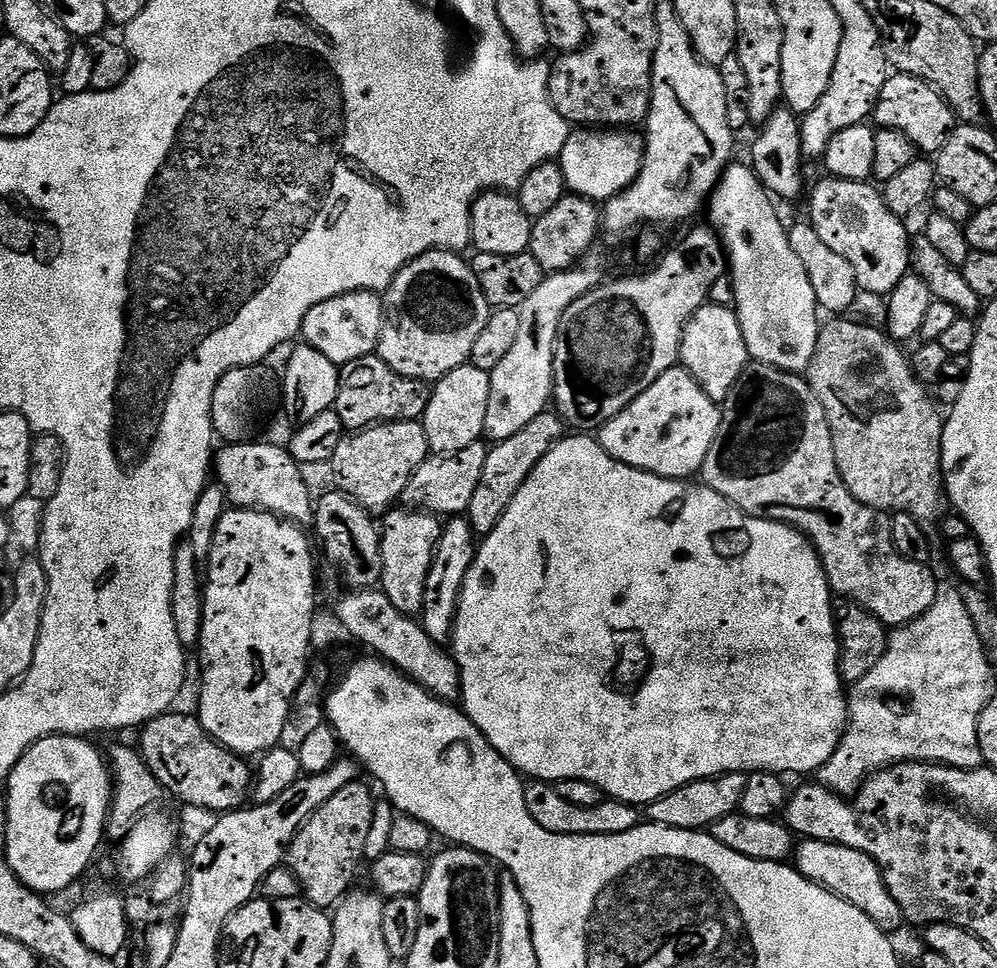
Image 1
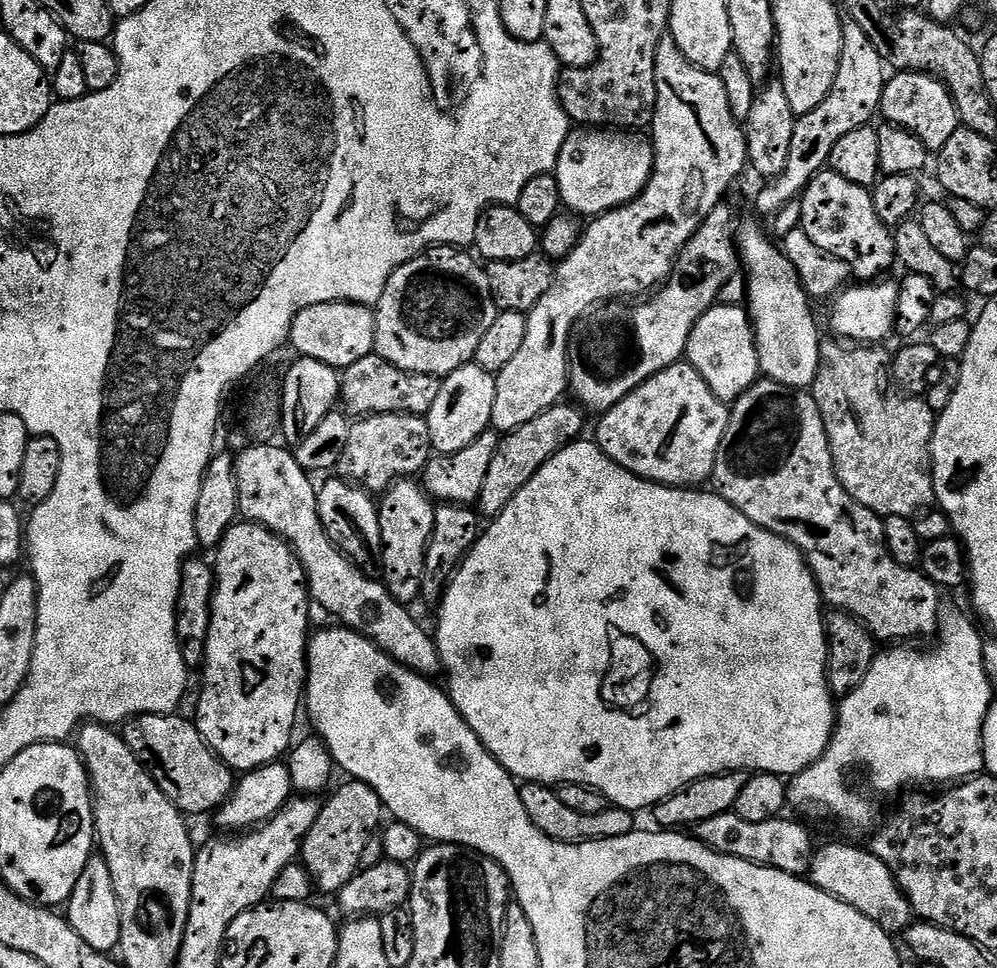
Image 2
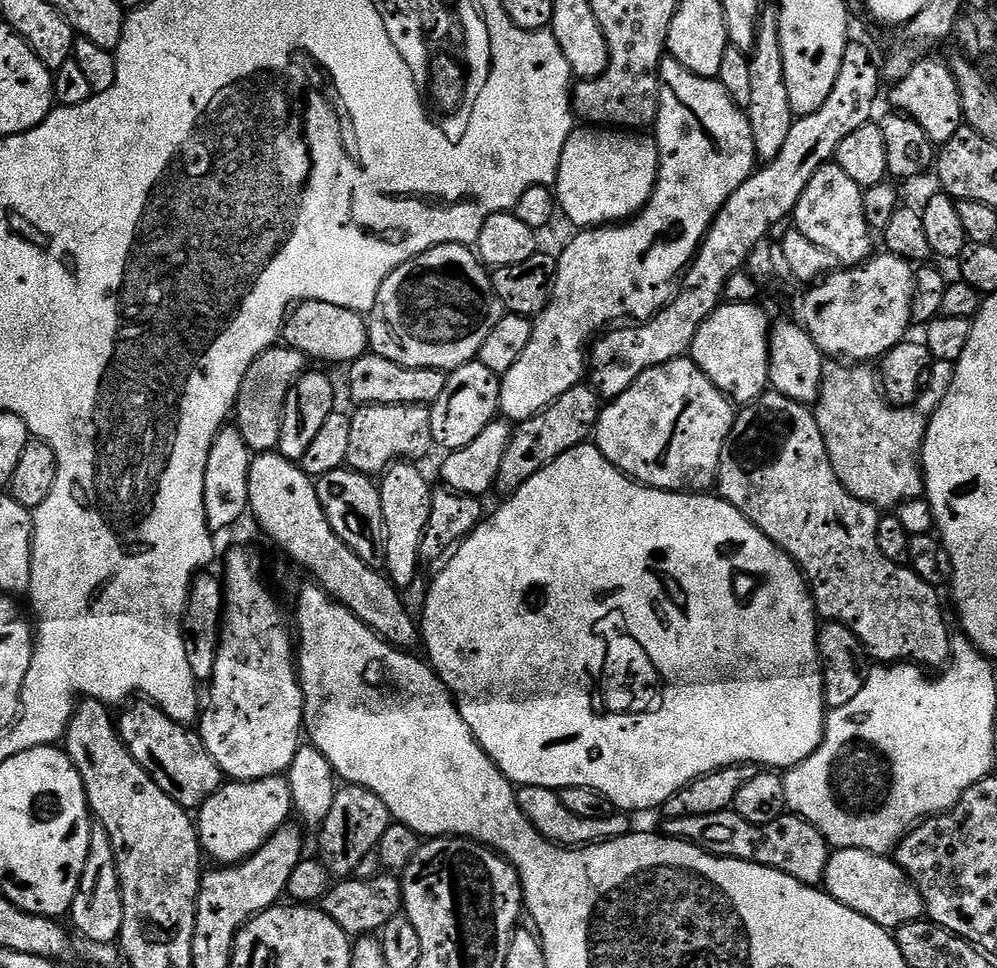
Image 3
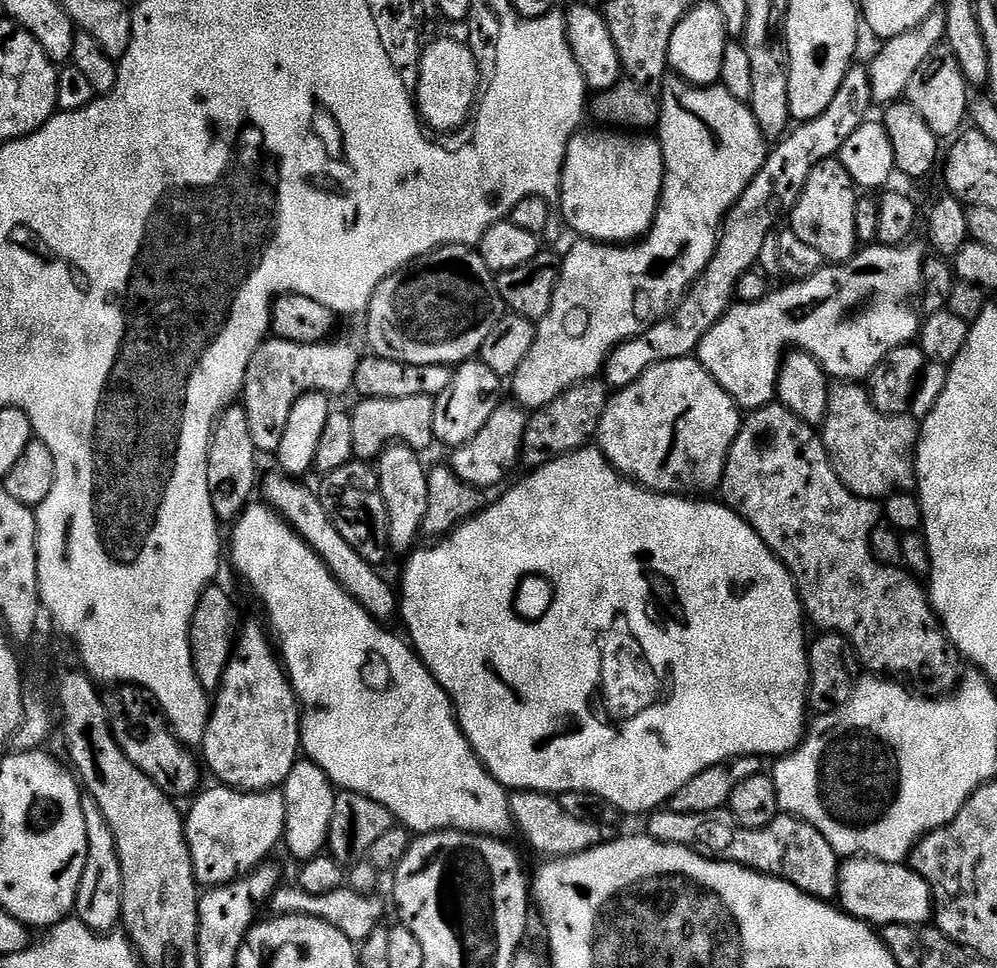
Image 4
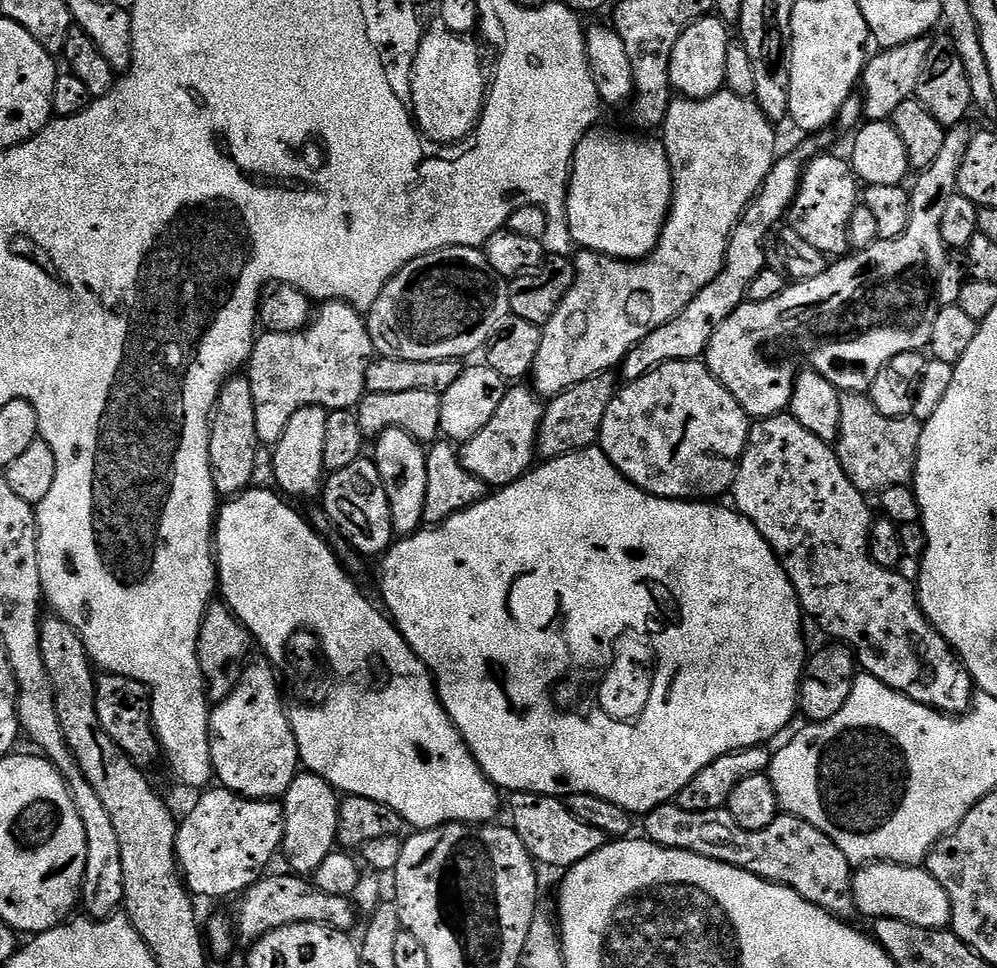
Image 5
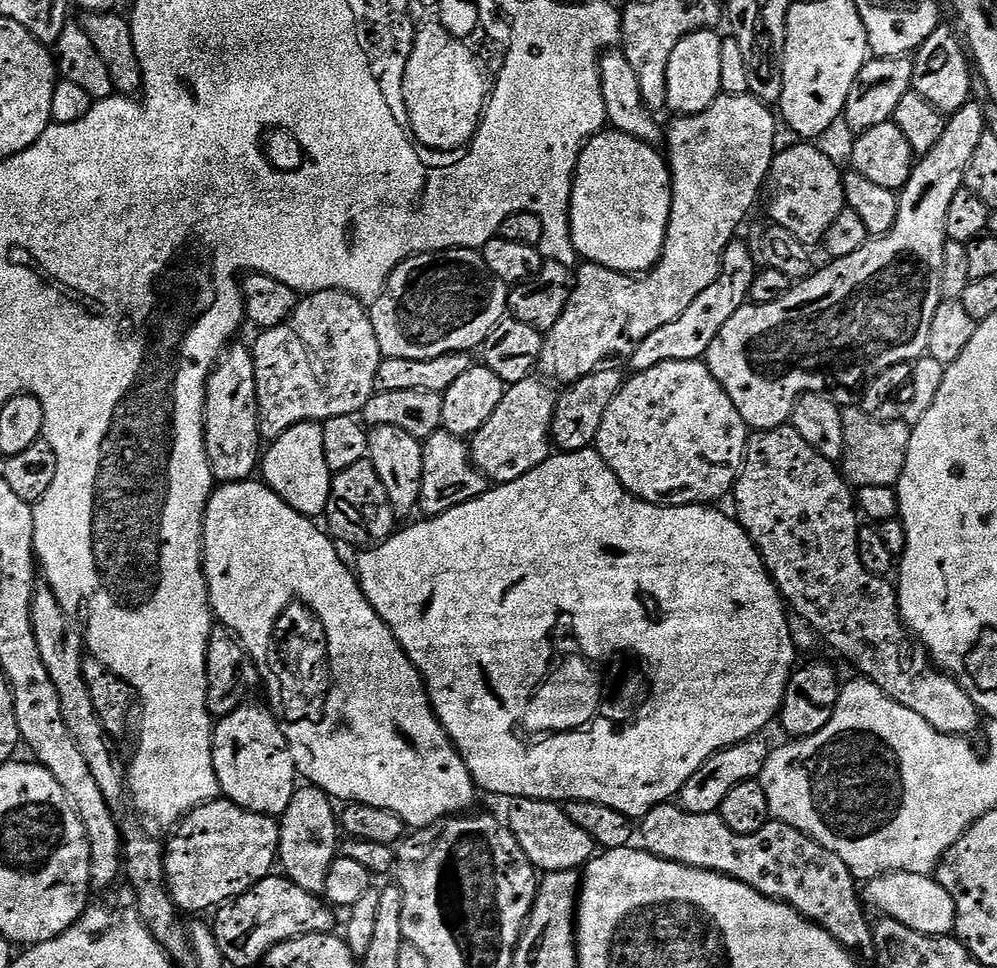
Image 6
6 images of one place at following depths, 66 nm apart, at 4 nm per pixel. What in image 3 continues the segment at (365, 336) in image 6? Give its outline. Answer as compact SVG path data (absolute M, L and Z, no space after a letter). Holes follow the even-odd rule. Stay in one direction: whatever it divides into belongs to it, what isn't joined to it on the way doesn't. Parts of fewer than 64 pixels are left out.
M287 346L268 348L246 370L246 378L242 378L242 386L238 390L236 407L234 409L234 427L246 438L246 446L254 454L261 452L275 452L280 446L280 435L282 434L282 418L286 410L286 398L290 394L293 384L297 378L303 376L306 371L306 358L301 352L295 352Z

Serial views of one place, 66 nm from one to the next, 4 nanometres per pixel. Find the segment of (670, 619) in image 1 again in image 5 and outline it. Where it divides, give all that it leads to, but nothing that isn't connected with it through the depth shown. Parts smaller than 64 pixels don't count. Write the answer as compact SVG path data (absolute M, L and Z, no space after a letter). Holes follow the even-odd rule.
M593 446L593 447L590 447L590 448L581 448L581 449L580 449L580 451L579 451L579 452L571 452L571 453L570 453L570 454L566 454L566 455L565 455L565 456L559 456L559 458L558 458L558 459L556 459L556 460L546 460L546 461L543 461L543 463L541 463L541 464L540 464L540 465L539 465L539 466L536 466L536 467L533 467L533 468L532 468L532 469L531 469L531 470L529 470L529 471L527 471L527 472L525 472L525 473L524 473L524 475L523 475L523 476L521 476L521 477L520 477L520 479L519 479L519 480L515 480L515 482L514 482L514 483L512 483L512 484L508 484L508 485L507 485L507 486L506 486L506 487L504 487L504 488L502 488L502 489L499 489L499 490L496 490L496 491L493 491L493 492L492 492L492 493L491 493L491 494L489 494L489 495L487 495L487 496L485 496L485 497L484 497L484 500L483 500L483 501L482 501L482 502L478 502L478 503L477 503L477 504L475 504L475 505L474 505L474 506L470 506L470 507L469 507L469 508L467 508L467 509L466 509L466 510L462 510L462 511L461 511L461 512L459 512L459 513L458 513L458 514L454 514L454 515L453 515L453 516L452 516L452 517L450 517L450 518L449 518L449 520L443 520L443 521L442 521L442 522L441 522L441 524L437 524L437 525L435 525L435 526L428 526L428 527L425 527L425 528L424 528L424 529L423 529L423 530L421 530L421 531L419 531L419 532L416 532L416 533L414 533L414 535L413 535L413 536L406 536L406 537L403 537L403 538L400 538L400 539L397 539L397 540L396 540L396 541L395 541L395 543L393 543L393 545L392 545L392 547L391 547L391 548L389 548L389 549L388 549L388 551L387 551L387 552L385 552L385 553L384 553L384 555L383 555L383 557L382 557L382 559L381 559L381 560L380 560L380 561L379 561L379 564L380 564L380 563L381 563L381 564L380 564L380 596L381 596L381 598L382 598L382 599L384 599L384 604L385 604L385 605L384 605L384 604L383 604L383 607L384 607L384 608L385 608L385 609L386 609L386 612L387 612L387 615L388 615L388 616L389 616L389 617L390 617L390 619L391 619L391 621L392 621L392 623L393 623L393 624L395 624L395 626L396 626L396 628L397 628L397 629L398 629L398 630L399 630L399 631L400 631L400 633L401 633L401 634L402 634L402 635L403 635L403 636L404 636L404 641L406 641L406 642L407 642L407 644L409 644L409 645L410 645L410 647L411 647L411 648L412 648L412 652L413 652L413 654L415 654L415 656L416 656L416 657L418 657L418 659L419 659L419 660L420 660L420 661L422 661L422 663L423 663L423 664L425 664L425 666L426 666L426 667L428 667L428 670L429 670L429 672L431 672L431 673L432 673L432 678L433 678L433 681L434 681L434 687L435 687L435 690L436 690L436 695L437 695L437 696L439 696L439 697L440 697L440 704L441 704L441 705L442 705L442 706L443 706L443 707L444 707L444 709L445 709L445 710L446 710L446 711L447 711L447 712L448 712L448 716L449 716L449 718L451 718L451 719L452 719L452 725L453 725L453 726L454 726L454 727L455 727L455 728L457 728L457 729L458 729L458 730L459 730L459 731L460 731L460 737L462 737L462 739L463 739L463 740L464 740L464 741L465 741L465 742L466 742L466 746L467 746L467 747L468 747L468 748L469 748L469 749L470 749L470 750L471 750L471 751L472 751L472 756L473 756L473 758L475 758L475 759L476 759L476 760L477 760L477 761L478 761L478 763L479 763L479 764L480 764L480 770L481 770L481 772L483 772L483 773L484 773L484 775L485 775L485 776L487 776L487 777L488 777L488 779L489 779L489 780L491 780L491 781L492 781L492 783L493 783L493 784L495 784L495 785L496 785L496 787L497 787L497 789L500 789L500 790L505 790L505 789L504 789L504 788L508 788L508 789L507 789L507 791L508 791L508 792L509 792L509 793L514 793L514 792L537 792L537 793L538 793L538 794L542 794L542 795L543 795L543 796L555 796L555 797L557 797L557 798L567 798L567 797L570 797L570 796L573 796L573 794L575 794L575 792L577 792L577 793L578 793L578 794L594 794L594 795L595 795L595 796L597 796L597 797L598 797L598 798L606 798L606 802L614 802L614 806L622 806L622 810L626 810L626 811L627 811L627 812L631 812L631 813L633 813L633 814L647 814L647 813L650 813L650 812L653 812L653 811L654 811L654 810L655 810L655 809L656 809L656 808L661 808L661 807L662 807L662 805L663 805L663 804L666 804L666 803L669 803L669 802L672 802L672 801L675 801L675 798L676 798L676 795L677 795L677 794L679 794L679 793L680 793L680 791L681 791L681 790L682 790L682 786L686 786L686 782L690 782L690 778L694 778L694 774L698 774L698 770L702 770L702 769L703 769L703 768L705 768L705 767L706 767L706 766L710 766L710 762L714 762L714 761L715 761L715 760L717 760L717 759L718 759L718 758L722 758L722 757L723 757L723 756L725 756L725 755L726 755L726 754L730 754L730 753L731 753L731 752L741 752L741 750L743 750L743 748L759 748L759 747L761 747L761 746L764 746L764 745L767 745L767 744L768 744L768 743L769 743L769 742L772 742L772 741L768 741L768 740L772 740L772 739L774 739L774 738L775 738L775 736L776 736L776 735L778 735L778 734L779 734L779 732L780 732L780 731L782 731L782 730L783 730L783 728L784 728L784 727L786 727L786 726L787 726L787 724L788 724L788 723L790 723L790 722L791 722L791 720L792 720L792 715L793 715L793 716L794 716L794 717L795 717L795 716L796 716L796 715L797 715L797 712L798 712L798 701L799 701L799 698L800 698L800 677L801 677L801 676L803 676L803 675L804 675L804 662L805 662L805 659L806 659L806 651L805 651L805 652L804 652L804 632L803 632L803 630L802 630L802 629L800 629L800 620L801 620L801 621L802 621L802 609L801 609L801 606L800 606L800 603L799 603L799 602L798 602L798 598L797 598L797 597L796 597L796 591L795 591L795 590L793 590L793 589L792 589L792 584L791 584L791 583L790 583L790 582L789 582L789 580L788 580L788 576L787 576L787 574L786 574L786 573L785 573L785 572L784 572L784 567L782 567L782 565L781 565L781 564L780 564L780 561L779 561L779 560L777 560L777 559L776 559L776 556L775 556L775 554L774 554L774 553L773 553L773 552L772 552L772 547L770 547L770 546L769 546L769 544L768 544L768 543L767 543L767 542L766 542L766 541L764 541L764 539L763 539L763 538L762 538L762 534L758 534L758 530L757 530L757 529L756 529L756 528L755 528L755 526L754 526L754 525L753 525L753 524L751 524L751 523L750 523L750 522L749 522L749 520L745 520L745 519L744 519L744 517L743 517L743 516L741 516L741 515L740 515L740 513L739 513L739 512L737 512L737 511L735 511L735 510L733 510L733 509L732 509L732 508L731 508L731 507L728 507L728 508L729 508L729 509L728 509L728 508L719 508L719 506L718 506L718 505L719 505L719 503L716 503L716 502L693 502L693 501L690 501L690 500L663 500L663 499L662 499L662 497L660 497L660 496L651 496L651 494L649 494L649 493L648 493L648 492L644 492L644 491L643 491L643 490L642 490L642 489L640 489L640 488L637 488L637 487L636 487L636 485L634 485L634 484L631 484L631 482L629 482L629 480L628 480L628 479L626 479L626 478L625 478L625 477L624 477L624 475L623 475L623 474L621 474L621 473L620 473L620 471L619 471L619 470L618 470L618 469L616 469L616 468L615 468L615 467L614 467L614 465L613 465L613 464L611 464L611 462L609 462L609 460L608 460L608 459L607 459L607 458L606 458L606 454L605 454L605 453L604 453L604 452L603 452L603 450L602 450L602 449L601 449L601 448L600 448L600 447L598 447L598 446Z

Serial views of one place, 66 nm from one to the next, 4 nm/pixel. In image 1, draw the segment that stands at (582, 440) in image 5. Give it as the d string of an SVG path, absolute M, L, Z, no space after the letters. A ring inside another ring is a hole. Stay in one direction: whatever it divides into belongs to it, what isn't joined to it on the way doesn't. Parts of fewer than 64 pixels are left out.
M545 410L542 414L538 414L538 418L533 418L528 425L522 426L518 434L510 434L510 438L497 440L489 447L486 467L482 469L482 479L478 481L478 486L474 490L474 498L470 498L470 506L466 513L477 537L489 536L494 526L498 526L510 502L514 502L514 494L522 490L522 482L530 478L534 466L542 462L542 458L561 440L565 432L564 419L557 416L555 411Z

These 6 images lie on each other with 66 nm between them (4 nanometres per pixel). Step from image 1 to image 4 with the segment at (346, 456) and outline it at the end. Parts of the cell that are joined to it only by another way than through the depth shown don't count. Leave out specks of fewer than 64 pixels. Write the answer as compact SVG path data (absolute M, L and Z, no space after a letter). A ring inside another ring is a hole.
M419 396L418 398L360 398L355 401L356 408L351 409L352 413L352 441L354 441L354 457L360 462L372 462L381 456L385 448L393 444L405 444L406 447L423 453L424 448L434 444L434 406L435 399L430 396Z

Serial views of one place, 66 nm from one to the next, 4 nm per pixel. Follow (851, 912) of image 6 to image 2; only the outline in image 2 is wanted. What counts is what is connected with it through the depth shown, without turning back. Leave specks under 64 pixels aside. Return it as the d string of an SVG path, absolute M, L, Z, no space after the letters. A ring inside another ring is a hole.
M733 810L718 814L718 818L706 818L706 822L698 822L694 825L694 835L707 848L713 848L716 852L804 878L812 871L812 857L816 854L817 845L812 844L812 836L806 825L788 819L746 822L746 818L738 818L738 814Z

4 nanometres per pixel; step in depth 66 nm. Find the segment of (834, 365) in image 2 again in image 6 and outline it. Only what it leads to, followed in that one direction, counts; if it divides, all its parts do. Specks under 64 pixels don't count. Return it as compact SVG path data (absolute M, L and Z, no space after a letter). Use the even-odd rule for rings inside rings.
M845 407L842 419L844 422L842 475L849 485L859 489L866 486L893 487L897 484L906 466L911 427L900 418L896 418L893 424L875 424L860 408Z

